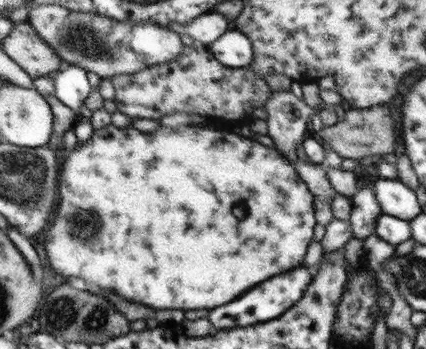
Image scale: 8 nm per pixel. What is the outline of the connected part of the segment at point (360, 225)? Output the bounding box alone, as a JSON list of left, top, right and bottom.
[350,187,383,239]

